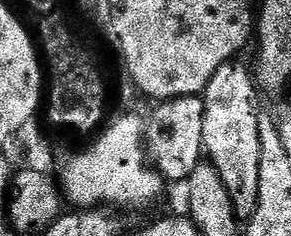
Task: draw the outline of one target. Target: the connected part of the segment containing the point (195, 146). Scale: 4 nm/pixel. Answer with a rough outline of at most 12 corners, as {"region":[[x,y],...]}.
{"region":[[164,99],[145,119],[149,162],[186,184],[204,162],[205,105]]}

